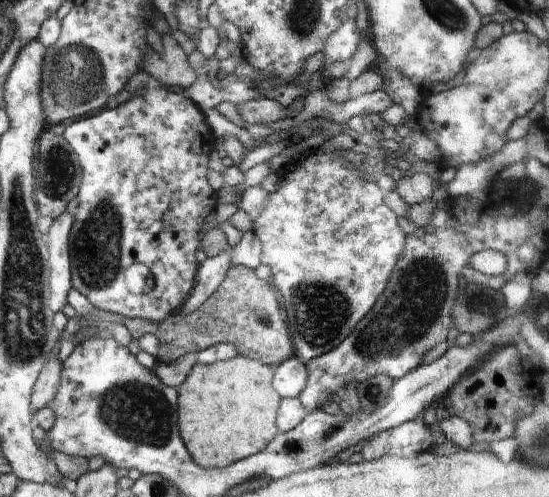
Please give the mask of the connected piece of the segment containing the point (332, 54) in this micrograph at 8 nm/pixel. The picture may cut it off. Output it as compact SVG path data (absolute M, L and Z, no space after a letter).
M347 18L326 41L326 46L323 48L325 65L333 66L352 58L360 40L361 32L356 26L355 19Z

